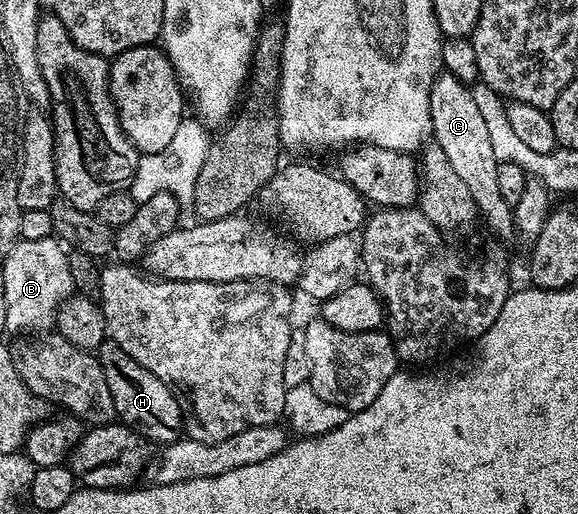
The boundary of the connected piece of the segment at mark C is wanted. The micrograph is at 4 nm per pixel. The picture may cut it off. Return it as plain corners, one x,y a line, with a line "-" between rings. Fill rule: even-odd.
448,71
434,77
430,90
430,131
433,143
444,150
456,175
468,185
468,194
472,194
476,202
479,217
483,221
486,219
487,226
499,236
499,241
514,240
514,209
504,200
496,182
499,160
496,154
492,154
492,137
488,135
488,126
476,106
473,91

